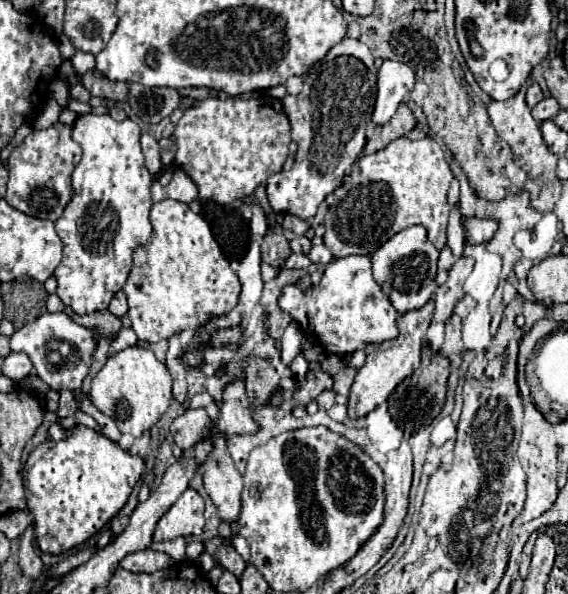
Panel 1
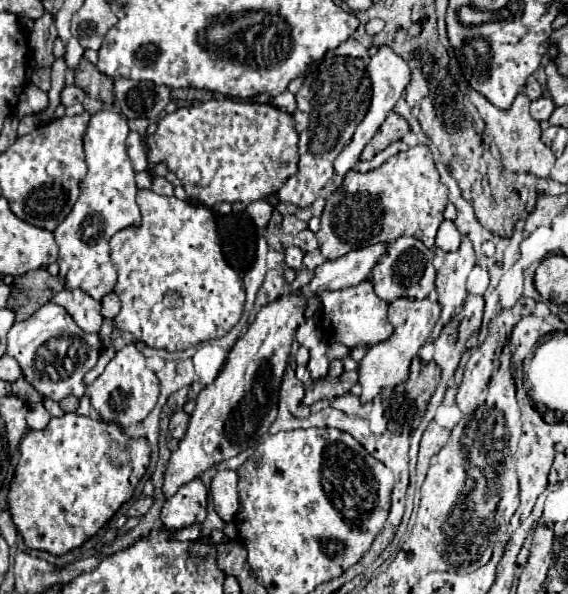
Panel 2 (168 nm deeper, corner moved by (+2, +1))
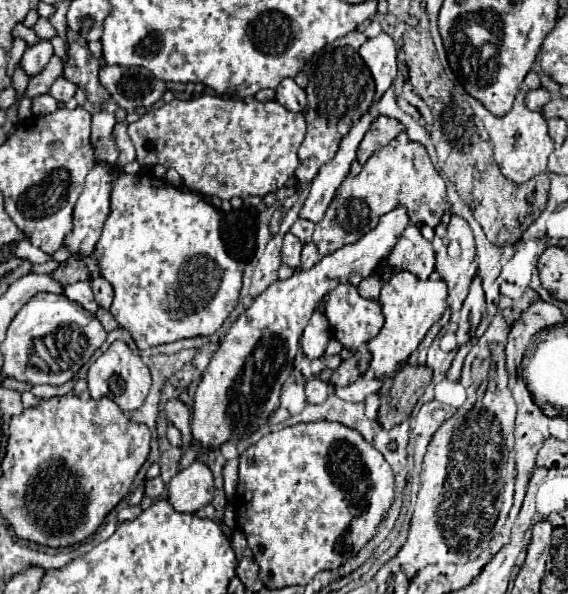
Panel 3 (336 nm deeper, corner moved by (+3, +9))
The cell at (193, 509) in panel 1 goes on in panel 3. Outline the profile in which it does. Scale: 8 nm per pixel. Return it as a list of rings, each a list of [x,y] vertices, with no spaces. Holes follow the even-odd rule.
[[[200,460],[180,470],[168,484],[168,502],[176,512],[194,514],[208,506],[214,496],[214,478],[206,464]]]

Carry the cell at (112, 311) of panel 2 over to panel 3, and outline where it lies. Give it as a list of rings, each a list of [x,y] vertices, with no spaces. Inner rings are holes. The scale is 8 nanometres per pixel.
[[[94,278],[94,280],[92,280],[92,290],[94,290],[94,298],[96,298],[98,306],[110,308],[110,304],[112,304],[112,300],[114,300],[114,290],[112,290],[112,286],[110,286],[104,278]]]

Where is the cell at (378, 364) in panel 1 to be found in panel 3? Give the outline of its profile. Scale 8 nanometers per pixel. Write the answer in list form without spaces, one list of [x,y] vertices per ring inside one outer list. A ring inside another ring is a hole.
[[[400,272],[392,276],[386,284],[384,290],[378,296],[378,302],[382,306],[382,314],[386,318],[380,334],[368,342],[368,350],[372,354],[370,360],[370,370],[376,378],[384,378],[396,372],[398,364],[404,364],[412,350],[418,348],[426,332],[434,322],[440,320],[444,314],[446,306],[446,282],[442,278],[428,278],[420,282],[414,274]]]

